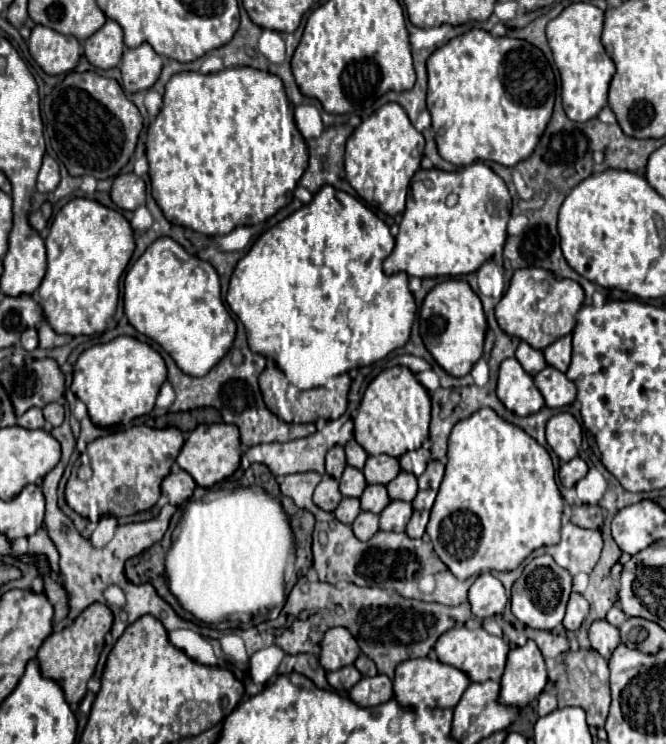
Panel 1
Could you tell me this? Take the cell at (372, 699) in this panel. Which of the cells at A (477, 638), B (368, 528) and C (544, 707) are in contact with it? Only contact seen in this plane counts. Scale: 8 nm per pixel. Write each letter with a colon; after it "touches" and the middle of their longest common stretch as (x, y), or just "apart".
A: apart
B: apart
C: apart

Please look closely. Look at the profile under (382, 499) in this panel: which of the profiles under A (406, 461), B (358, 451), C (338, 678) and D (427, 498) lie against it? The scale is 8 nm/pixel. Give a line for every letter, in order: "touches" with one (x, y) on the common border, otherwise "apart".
A: apart
B: apart
C: apart
D: apart

